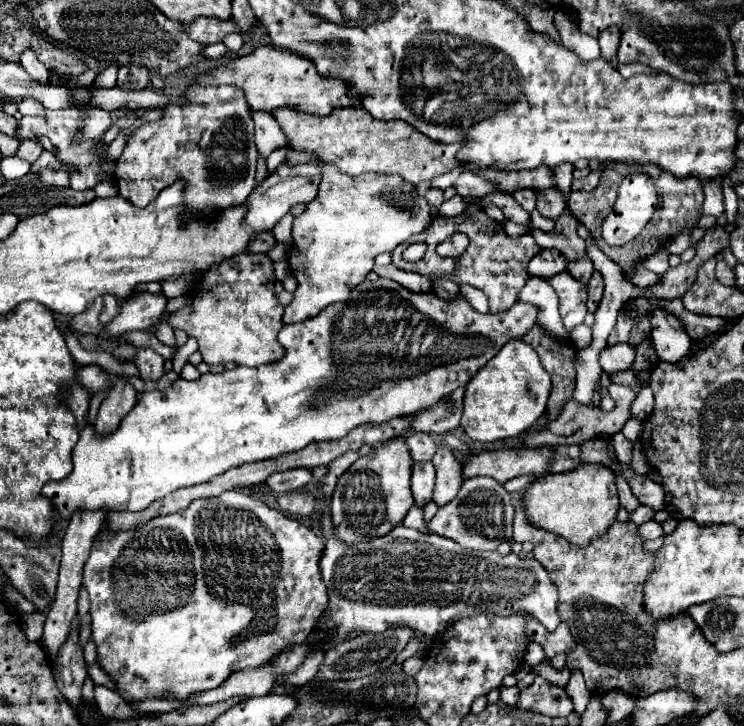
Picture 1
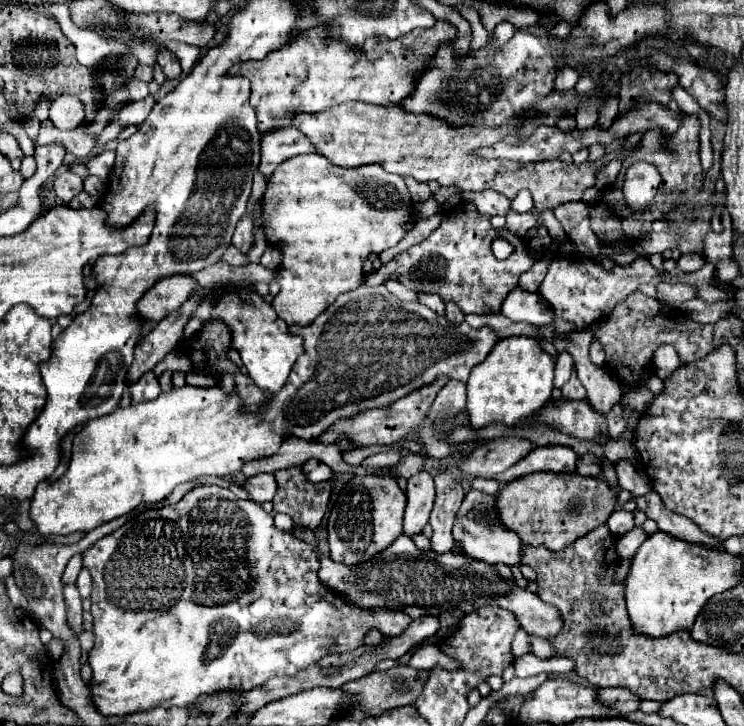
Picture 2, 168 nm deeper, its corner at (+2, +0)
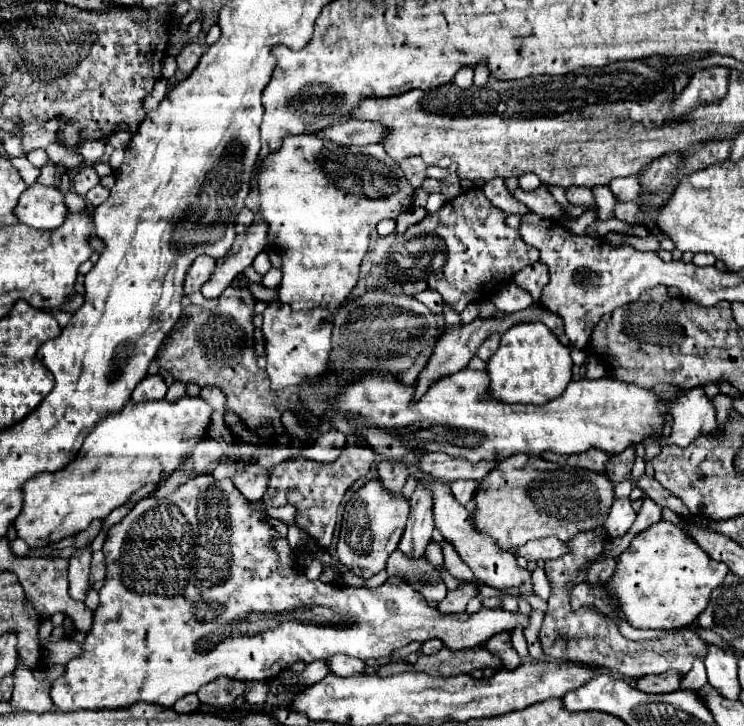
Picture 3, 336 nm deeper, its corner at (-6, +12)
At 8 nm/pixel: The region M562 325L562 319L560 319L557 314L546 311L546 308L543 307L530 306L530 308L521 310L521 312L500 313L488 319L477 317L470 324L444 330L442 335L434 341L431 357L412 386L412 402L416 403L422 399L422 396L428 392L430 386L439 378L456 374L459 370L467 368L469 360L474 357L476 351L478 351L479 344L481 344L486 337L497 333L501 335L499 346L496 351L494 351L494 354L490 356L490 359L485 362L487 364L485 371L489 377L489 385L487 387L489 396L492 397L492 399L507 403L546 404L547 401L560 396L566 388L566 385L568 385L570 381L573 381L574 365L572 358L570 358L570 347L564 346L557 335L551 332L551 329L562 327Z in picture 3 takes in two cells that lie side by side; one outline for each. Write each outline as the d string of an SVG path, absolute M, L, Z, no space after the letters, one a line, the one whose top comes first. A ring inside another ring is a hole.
M530 306L530 308L527 310L521 310L521 312L500 313L488 319L477 317L470 324L444 330L442 335L434 341L431 357L424 366L424 369L421 370L419 376L417 376L416 381L412 386L412 402L416 403L418 400L422 399L422 396L428 392L430 386L432 386L432 384L434 384L439 378L456 374L459 370L467 368L469 360L474 357L476 351L478 351L479 344L481 344L486 337L495 333L499 335L504 334L504 332L509 331L509 328L516 326L516 324L531 322L543 322L543 324L550 329L562 327L563 325L562 319L560 319L557 314L546 311L546 308L543 307L538 308Z
M543 322L516 324L501 334L499 346L485 362L489 377L487 393L492 399L507 403L546 404L560 396L573 381L574 365L570 347L564 346L557 335Z

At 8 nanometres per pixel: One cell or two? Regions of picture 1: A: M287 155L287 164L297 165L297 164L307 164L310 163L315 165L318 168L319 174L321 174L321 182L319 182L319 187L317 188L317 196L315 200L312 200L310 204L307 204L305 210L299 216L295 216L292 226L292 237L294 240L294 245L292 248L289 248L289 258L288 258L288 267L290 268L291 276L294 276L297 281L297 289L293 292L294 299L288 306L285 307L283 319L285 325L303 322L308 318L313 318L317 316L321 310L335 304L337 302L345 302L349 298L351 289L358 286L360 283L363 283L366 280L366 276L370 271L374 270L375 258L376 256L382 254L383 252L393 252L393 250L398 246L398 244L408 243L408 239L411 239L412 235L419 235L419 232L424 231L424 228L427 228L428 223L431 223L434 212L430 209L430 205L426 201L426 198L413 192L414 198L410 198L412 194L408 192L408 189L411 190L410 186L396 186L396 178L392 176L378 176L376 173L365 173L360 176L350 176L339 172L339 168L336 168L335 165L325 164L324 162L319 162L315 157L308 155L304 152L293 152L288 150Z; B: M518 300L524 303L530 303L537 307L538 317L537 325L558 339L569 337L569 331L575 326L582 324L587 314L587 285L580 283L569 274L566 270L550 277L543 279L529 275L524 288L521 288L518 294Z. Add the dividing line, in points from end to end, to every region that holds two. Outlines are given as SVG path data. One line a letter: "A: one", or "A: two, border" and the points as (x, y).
A: one
B: two, border (549, 279), (548, 282), (558, 298), (558, 312), (562, 325), (568, 331)

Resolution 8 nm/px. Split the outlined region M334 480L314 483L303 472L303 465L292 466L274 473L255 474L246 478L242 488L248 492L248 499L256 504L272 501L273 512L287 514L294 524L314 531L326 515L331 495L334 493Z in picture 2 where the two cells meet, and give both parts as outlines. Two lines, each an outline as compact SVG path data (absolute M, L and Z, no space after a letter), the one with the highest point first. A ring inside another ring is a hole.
M303 465L277 470L273 474L277 483L275 496L271 500L274 505L273 512L287 514L294 521L294 524L312 531L316 530L326 515L331 495L334 493L334 480L314 483L308 480L303 472Z
M261 473L246 478L242 488L248 492L247 500L256 502L256 504L264 504L264 502L273 500L277 483L273 473Z

